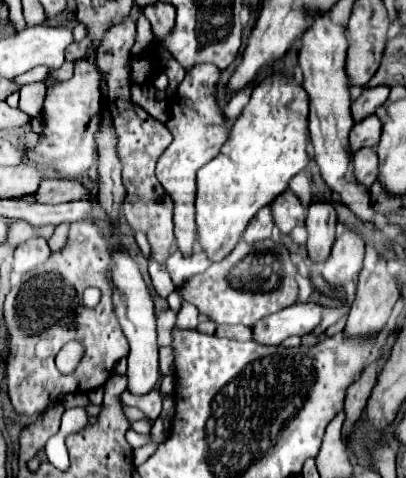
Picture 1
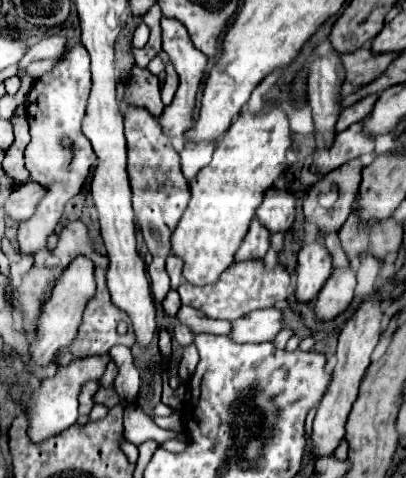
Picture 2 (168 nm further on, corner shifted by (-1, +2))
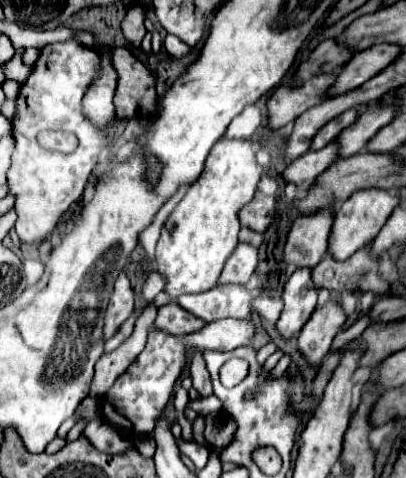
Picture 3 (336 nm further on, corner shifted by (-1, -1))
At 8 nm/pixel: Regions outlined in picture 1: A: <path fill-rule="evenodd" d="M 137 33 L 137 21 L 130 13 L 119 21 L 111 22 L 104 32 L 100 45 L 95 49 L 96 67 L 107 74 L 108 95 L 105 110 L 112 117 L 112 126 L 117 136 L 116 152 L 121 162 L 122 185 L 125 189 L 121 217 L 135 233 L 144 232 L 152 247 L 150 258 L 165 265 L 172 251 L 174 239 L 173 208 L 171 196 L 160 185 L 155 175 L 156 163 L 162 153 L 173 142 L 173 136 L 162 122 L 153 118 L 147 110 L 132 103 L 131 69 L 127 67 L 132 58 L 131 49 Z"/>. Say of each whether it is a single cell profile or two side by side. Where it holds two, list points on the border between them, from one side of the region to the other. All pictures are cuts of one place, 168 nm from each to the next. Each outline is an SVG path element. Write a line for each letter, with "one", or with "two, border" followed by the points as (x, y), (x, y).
A: one

